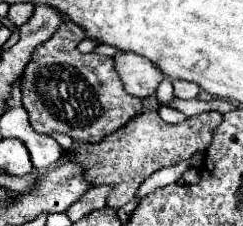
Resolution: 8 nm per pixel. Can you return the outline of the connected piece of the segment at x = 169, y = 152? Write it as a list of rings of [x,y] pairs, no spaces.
[[[143,112],[137,114],[129,124],[119,128],[117,132],[109,134],[99,144],[85,144],[75,142],[75,162],[83,164],[85,178],[97,186],[97,184],[115,184],[113,192],[109,194],[107,206],[121,208],[127,202],[135,198],[135,192],[139,184],[151,176],[155,170],[171,164],[179,164],[187,158],[191,158],[195,152],[203,152],[211,144],[213,130],[221,124],[219,112],[203,112],[197,116],[187,118],[181,124],[167,124],[159,118],[157,112]]]

